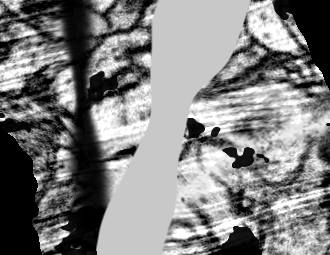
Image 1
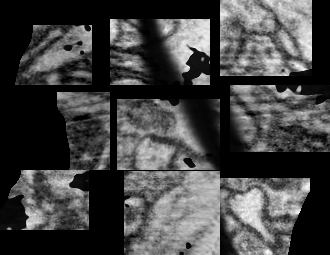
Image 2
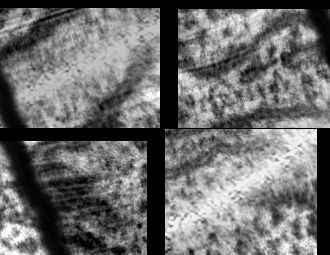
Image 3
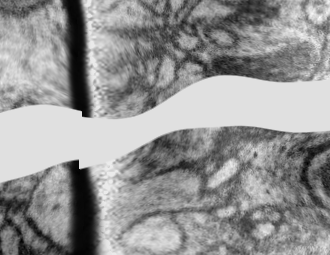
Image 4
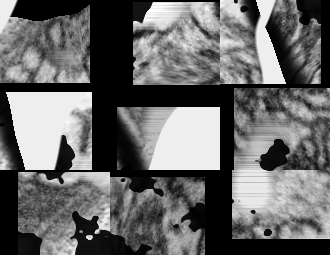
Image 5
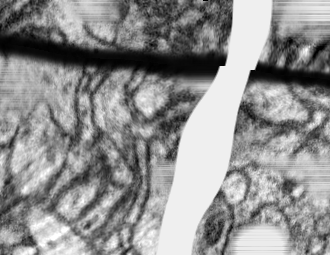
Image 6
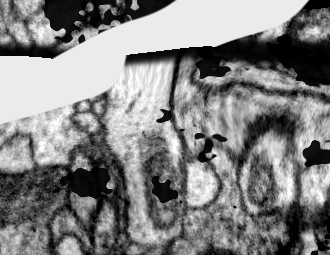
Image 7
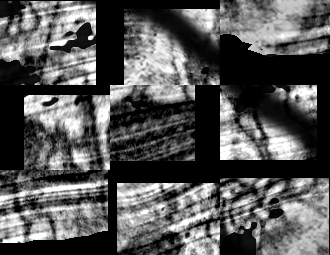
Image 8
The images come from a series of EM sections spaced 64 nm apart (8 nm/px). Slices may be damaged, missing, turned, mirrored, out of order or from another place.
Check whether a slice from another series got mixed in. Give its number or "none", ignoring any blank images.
3

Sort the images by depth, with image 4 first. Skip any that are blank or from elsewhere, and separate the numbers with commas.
4, 6, 1, 2, 7, 8, 5

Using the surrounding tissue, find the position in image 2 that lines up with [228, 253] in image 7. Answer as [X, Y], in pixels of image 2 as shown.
[96, 164]

